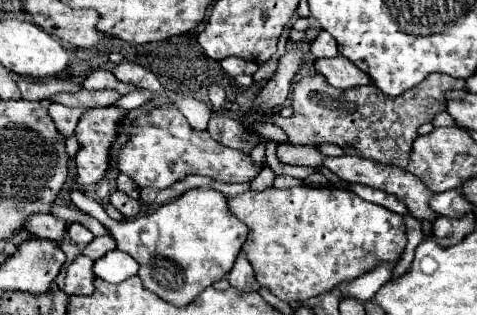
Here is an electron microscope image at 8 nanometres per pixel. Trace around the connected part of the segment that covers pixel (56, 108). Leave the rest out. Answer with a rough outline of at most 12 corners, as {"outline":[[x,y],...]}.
{"outline":[[49,107],[49,115],[65,137],[75,131],[87,107]]}

